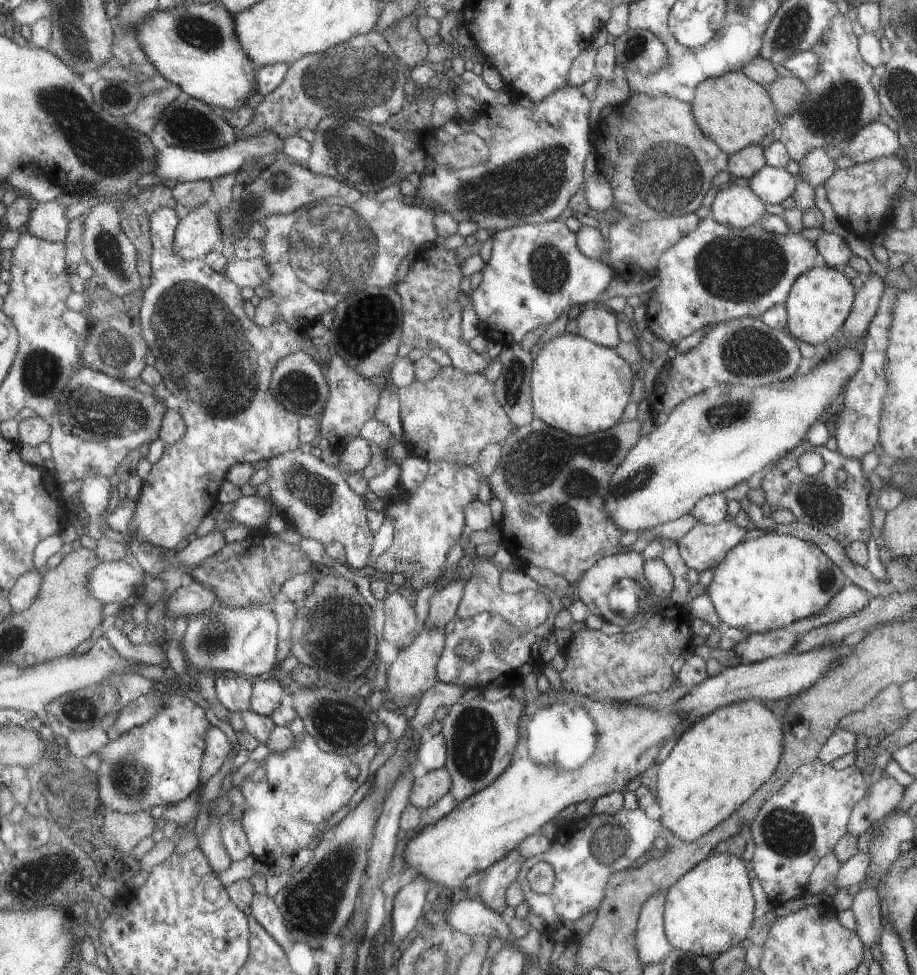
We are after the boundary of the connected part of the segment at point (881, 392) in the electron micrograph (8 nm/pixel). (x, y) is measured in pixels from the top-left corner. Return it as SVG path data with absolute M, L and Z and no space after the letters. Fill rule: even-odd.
M885 286L878 310L862 340L859 369L854 376L851 376L848 385L842 392L844 393L844 408L840 412L838 430L833 433L836 437L837 451L848 458L861 459L869 452L878 451L879 418L881 417L882 401L889 385L885 373L887 346L889 345L888 333L892 324L892 303L898 291L899 289L894 286Z

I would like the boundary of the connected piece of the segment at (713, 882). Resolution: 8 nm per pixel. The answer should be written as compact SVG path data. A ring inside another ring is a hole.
M714 853L667 890L663 927L672 948L708 957L740 945L747 938L748 929L755 919L755 901L747 864L740 857Z

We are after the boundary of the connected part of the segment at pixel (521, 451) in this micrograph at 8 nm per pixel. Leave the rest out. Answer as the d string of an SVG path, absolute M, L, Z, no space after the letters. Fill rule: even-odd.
M536 418L530 424L516 427L501 443L500 462L487 478L493 496L502 502L501 544L506 546L512 557L523 565L548 569L573 583L601 558L620 552L619 541L624 532L607 516L603 496L606 496L614 471L640 440L641 426L639 419L632 418L583 437L572 436Z

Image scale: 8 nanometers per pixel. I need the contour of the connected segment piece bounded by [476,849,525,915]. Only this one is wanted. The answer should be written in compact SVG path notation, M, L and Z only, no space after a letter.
M518 849L488 867L486 876L478 882L476 895L478 900L486 903L491 910L502 914L505 901L505 890L517 880L518 873L525 863L525 858Z

